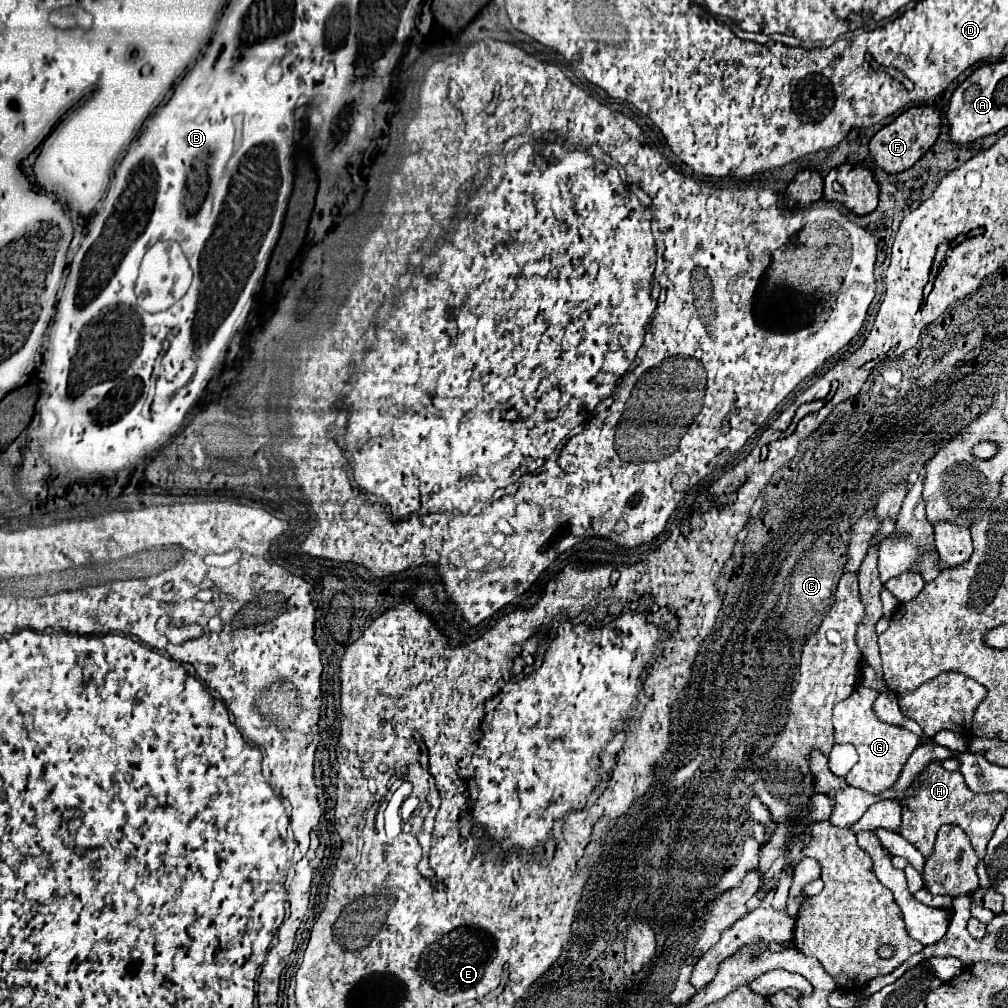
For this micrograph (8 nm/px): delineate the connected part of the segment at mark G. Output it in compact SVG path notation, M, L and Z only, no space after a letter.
M857 687L851 697L839 701L833 707L833 727L835 727L835 745L849 743L857 749L859 761L851 767L851 771L845 775L847 785L853 785L857 789L863 789L871 795L881 795L885 789L893 787L899 779L903 765L919 745L919 737L911 731L905 731L897 725L881 723L873 713L873 701L877 699L875 689Z

